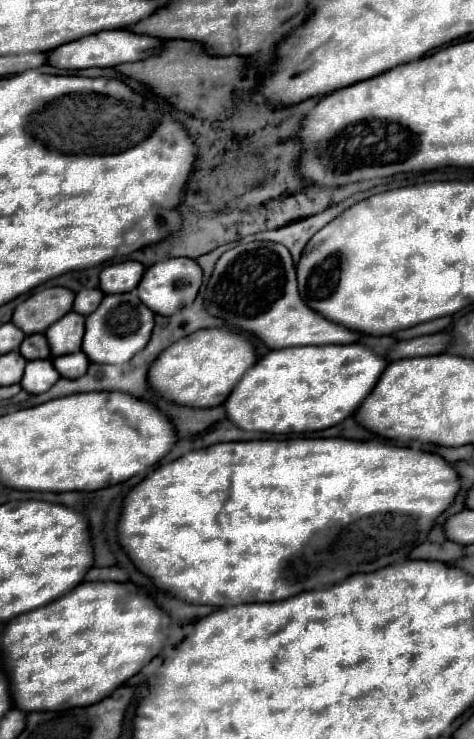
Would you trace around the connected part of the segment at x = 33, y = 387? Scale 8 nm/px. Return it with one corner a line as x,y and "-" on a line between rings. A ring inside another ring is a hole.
38,359
38,361
28,361
26,371
22,375
22,389
26,393
46,393
56,381
60,379
58,371
54,369
50,359

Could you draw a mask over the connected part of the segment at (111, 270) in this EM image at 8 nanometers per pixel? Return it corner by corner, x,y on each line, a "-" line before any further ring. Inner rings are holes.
138,261
114,263
102,269
100,273
100,289
108,293
128,293
132,291
144,273
144,265

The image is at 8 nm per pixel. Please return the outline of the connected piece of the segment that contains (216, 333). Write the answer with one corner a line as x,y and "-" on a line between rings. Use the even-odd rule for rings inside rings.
210,327
200,329
164,349
152,363
148,381
150,387
166,401
190,407
216,407
226,401
230,389
234,389
238,383
238,377
242,377
242,373
246,373
254,361
258,361
258,355
252,341
224,327

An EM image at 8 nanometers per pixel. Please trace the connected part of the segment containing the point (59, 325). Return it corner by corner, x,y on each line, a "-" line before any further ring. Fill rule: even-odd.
74,311
66,313
46,331
46,339
54,357
80,351
82,337
84,337
84,317

